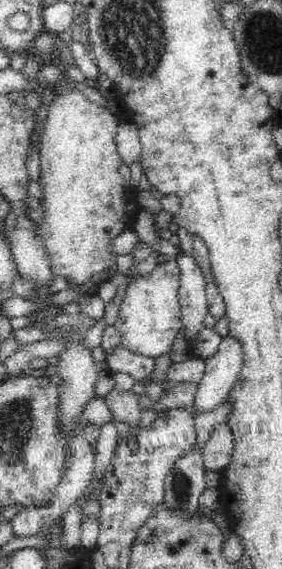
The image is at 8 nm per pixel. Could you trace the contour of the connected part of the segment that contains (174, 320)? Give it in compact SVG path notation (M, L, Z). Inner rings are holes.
M174 255L143 276L137 276L125 290L114 327L121 335L121 347L132 353L157 358L171 350L181 329L181 307L178 301L180 271Z

